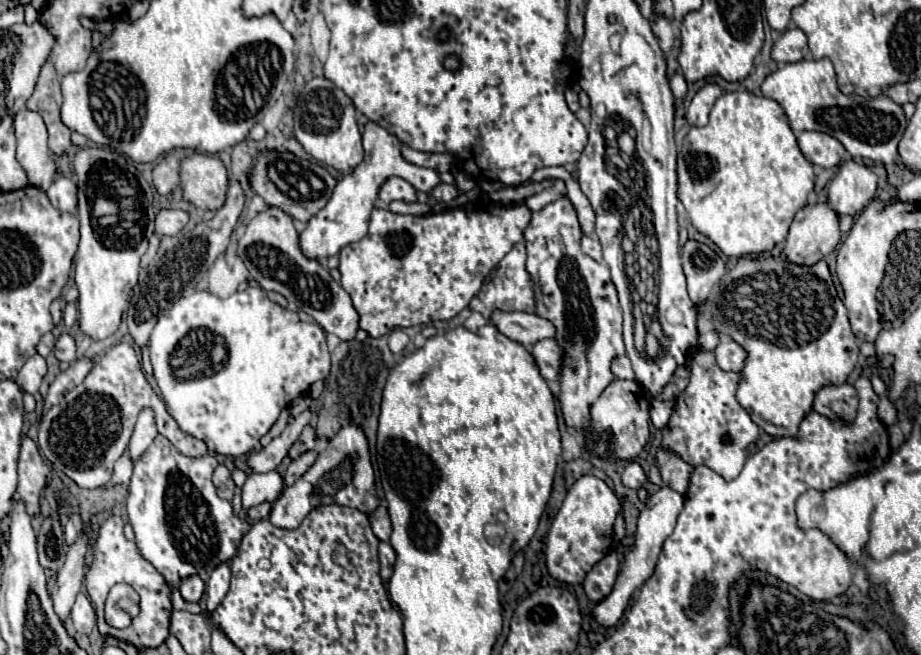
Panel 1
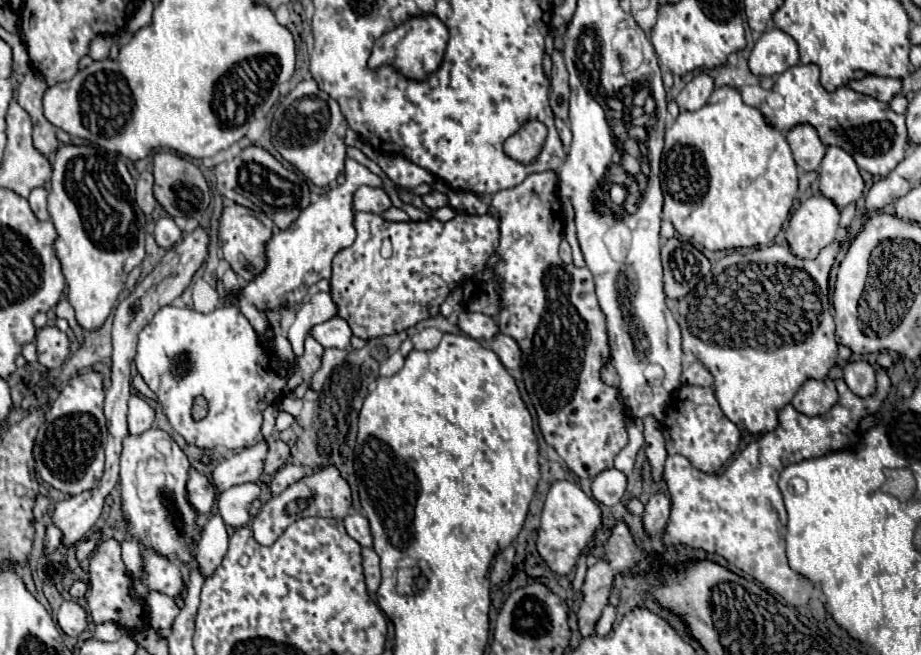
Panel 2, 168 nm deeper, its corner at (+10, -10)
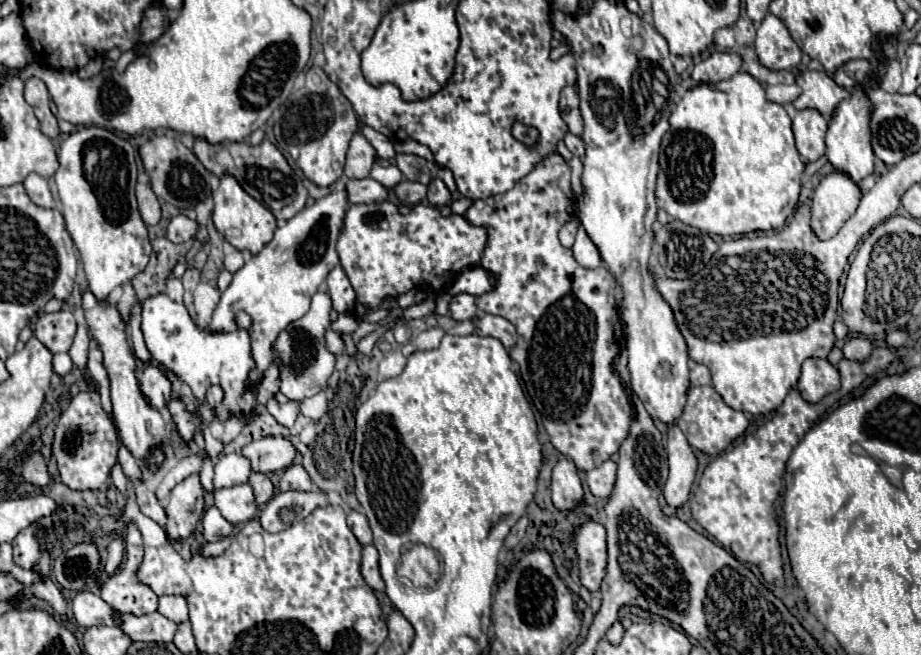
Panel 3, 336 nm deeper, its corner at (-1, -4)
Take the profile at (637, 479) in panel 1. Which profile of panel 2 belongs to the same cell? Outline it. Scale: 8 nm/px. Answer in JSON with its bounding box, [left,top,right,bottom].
[591,468,627,506]

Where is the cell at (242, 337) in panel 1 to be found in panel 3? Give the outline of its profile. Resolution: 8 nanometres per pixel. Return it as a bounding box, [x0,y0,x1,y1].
[142,294,258,424]

